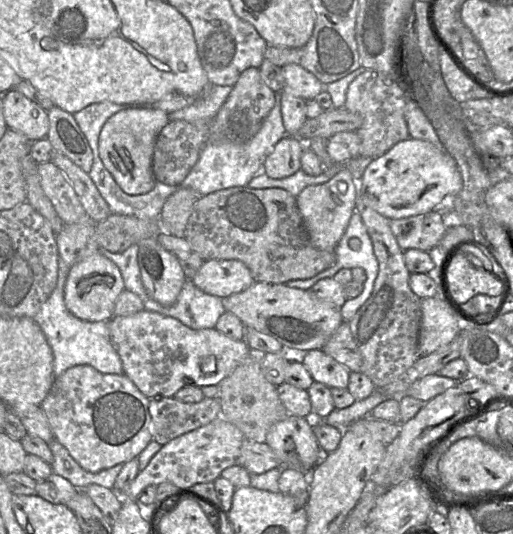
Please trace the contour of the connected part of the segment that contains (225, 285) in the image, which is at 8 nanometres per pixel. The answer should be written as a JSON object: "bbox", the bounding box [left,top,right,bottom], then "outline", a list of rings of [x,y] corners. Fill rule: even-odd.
{"bbox":[191,260,255,299],"outline":[[[205,260],[191,280],[201,291],[222,299],[255,282],[248,267],[239,260]]]}

